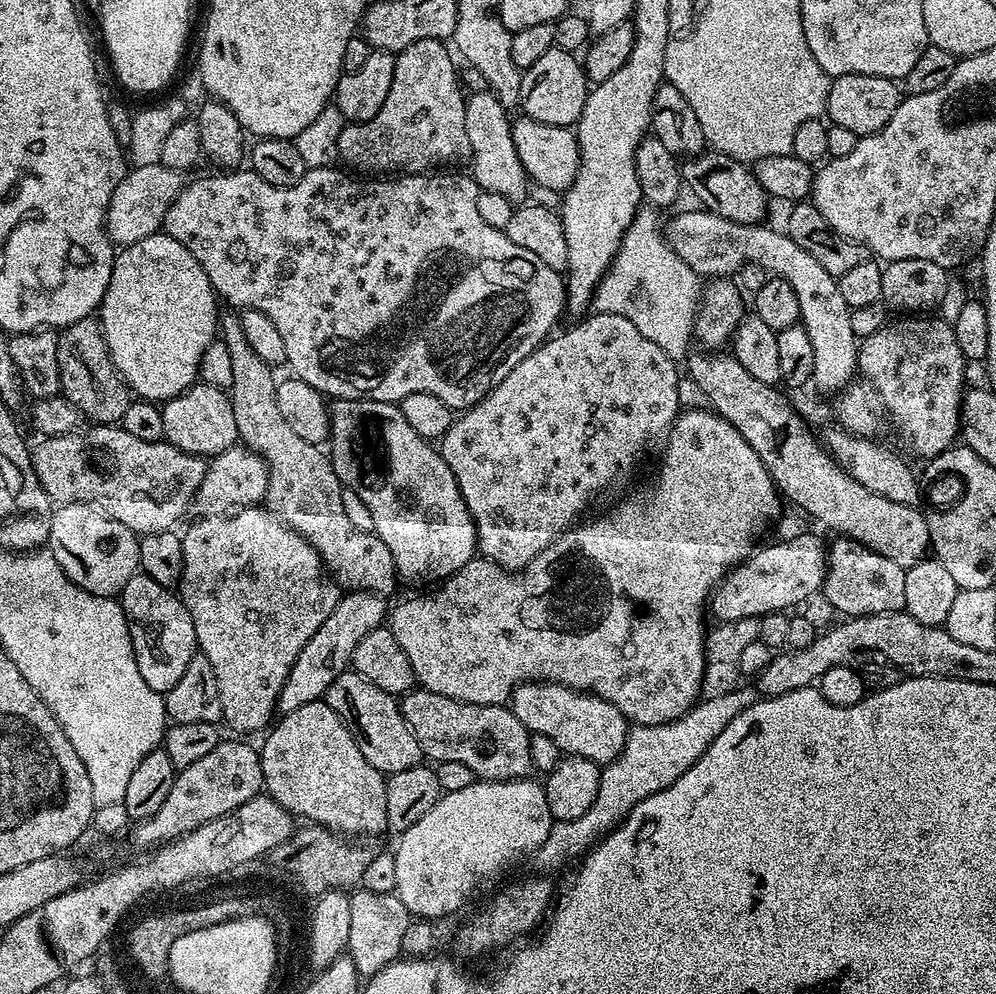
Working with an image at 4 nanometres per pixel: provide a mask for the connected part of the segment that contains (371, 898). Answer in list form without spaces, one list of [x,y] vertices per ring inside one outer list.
[[[356,890],[349,895],[350,938],[346,954],[354,962],[357,973],[367,978],[378,974],[386,965],[401,959],[402,938],[410,921],[406,906],[391,892],[374,894]]]

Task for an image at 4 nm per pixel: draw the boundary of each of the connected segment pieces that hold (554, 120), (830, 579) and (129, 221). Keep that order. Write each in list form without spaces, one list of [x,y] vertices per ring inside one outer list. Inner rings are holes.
[[[554,46],[534,66],[523,69],[518,108],[523,115],[546,122],[546,126],[572,128],[582,114],[582,106],[586,106],[589,91],[590,81],[584,75],[583,63],[573,53]]]
[[[836,538],[827,549],[827,554],[828,572],[824,575],[822,596],[828,599],[830,607],[841,612],[841,617],[905,611],[907,574],[898,562],[890,562],[890,558],[882,558],[882,554],[847,538]]]
[[[159,163],[129,167],[110,198],[110,206],[104,219],[104,227],[108,229],[108,237],[113,245],[127,246],[142,242],[142,238],[150,238],[155,232],[161,231],[170,206],[174,198],[178,198],[185,183],[185,177],[181,173]]]

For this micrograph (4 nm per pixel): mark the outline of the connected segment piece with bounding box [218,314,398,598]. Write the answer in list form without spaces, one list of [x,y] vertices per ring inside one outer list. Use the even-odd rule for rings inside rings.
[[[232,315],[219,317],[218,336],[226,342],[226,347],[230,350],[230,359],[232,359],[234,382],[230,395],[234,406],[234,422],[238,426],[240,440],[243,447],[262,457],[268,468],[268,489],[263,503],[268,511],[275,514],[287,528],[293,528],[319,554],[328,575],[340,585],[341,589],[348,592],[376,592],[379,596],[391,597],[391,592],[395,590],[396,584],[398,585],[398,573],[390,550],[378,539],[375,531],[358,530],[358,526],[350,522],[345,508],[342,507],[344,488],[334,470],[329,453],[321,445],[306,442],[306,438],[301,438],[286,423],[286,418],[282,418],[276,401],[278,380],[277,377],[272,377],[273,365],[262,362],[262,358],[254,354],[250,342],[246,342],[246,333],[242,331],[239,315]]]

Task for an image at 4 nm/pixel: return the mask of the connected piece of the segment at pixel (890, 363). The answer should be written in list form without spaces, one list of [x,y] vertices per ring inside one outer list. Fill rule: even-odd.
[[[912,314],[907,317],[909,320],[893,319],[878,334],[863,337],[858,344],[858,372],[869,380],[875,399],[882,408],[884,403],[883,411],[886,416],[888,411],[909,450],[916,456],[931,458],[953,447],[960,436],[966,361],[951,323],[926,317]]]

